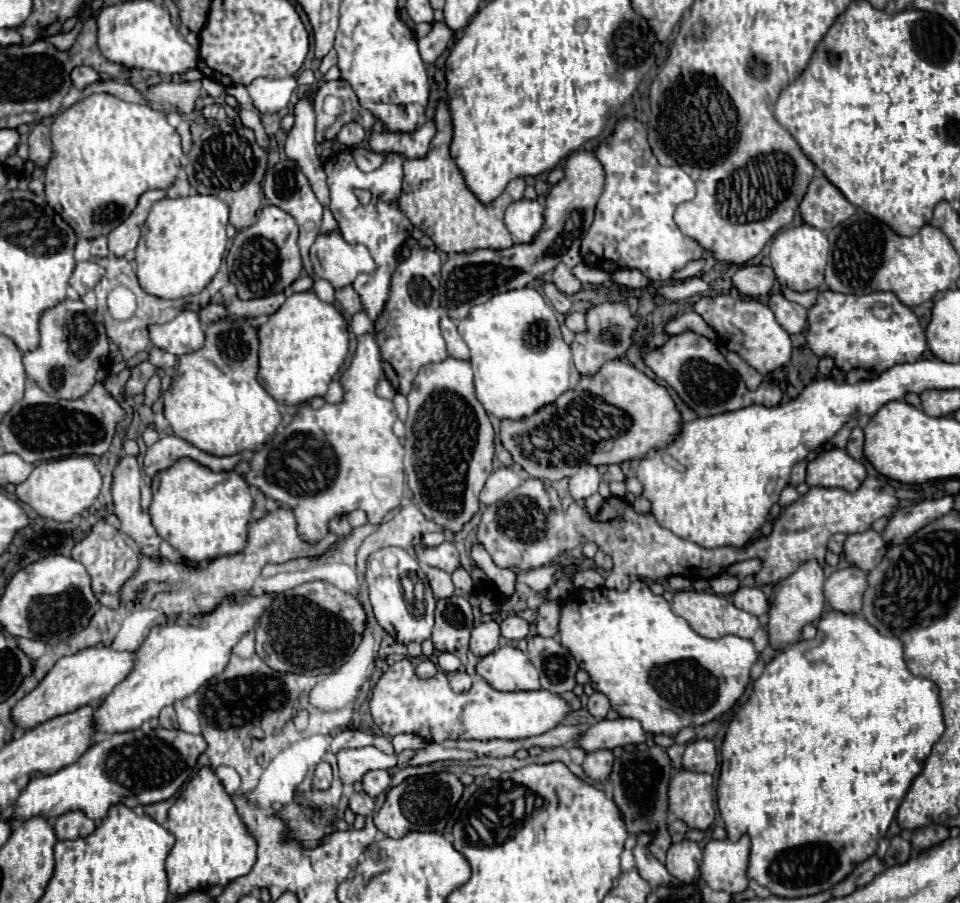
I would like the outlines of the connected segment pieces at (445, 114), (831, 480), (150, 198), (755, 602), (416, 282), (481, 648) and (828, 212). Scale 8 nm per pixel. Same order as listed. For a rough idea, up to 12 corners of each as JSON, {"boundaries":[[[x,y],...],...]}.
{"boundaries":[[[447,102],[429,154],[405,160],[399,210],[437,250],[505,250],[503,212],[525,182],[483,206],[449,156]],[[845,450],[807,462],[807,484],[857,490],[867,472]],[[149,190],[125,222],[109,232],[109,252],[123,258],[135,250],[141,226],[163,190]],[[741,586],[733,604],[753,616],[769,612],[761,588]],[[419,248],[393,272],[375,320],[385,376],[403,396],[449,356],[441,258]],[[479,624],[471,632],[471,652],[487,656],[499,646],[499,624]],[[823,174],[799,204],[805,224],[827,230],[855,206]]]}

